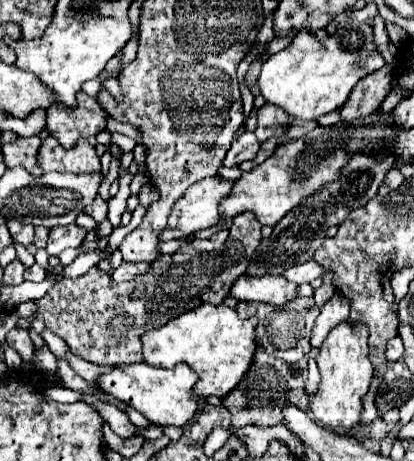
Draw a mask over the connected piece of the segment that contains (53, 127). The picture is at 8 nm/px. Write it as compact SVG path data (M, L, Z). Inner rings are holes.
M80 93L76 95L76 101L78 105L74 109L68 109L68 107L62 107L62 105L52 105L48 111L46 111L46 129L64 145L64 147L72 147L78 139L88 139L96 133L100 133L104 127L106 127L106 115L104 115L104 109L100 107L100 103L94 99L94 97L88 97L86 93Z

